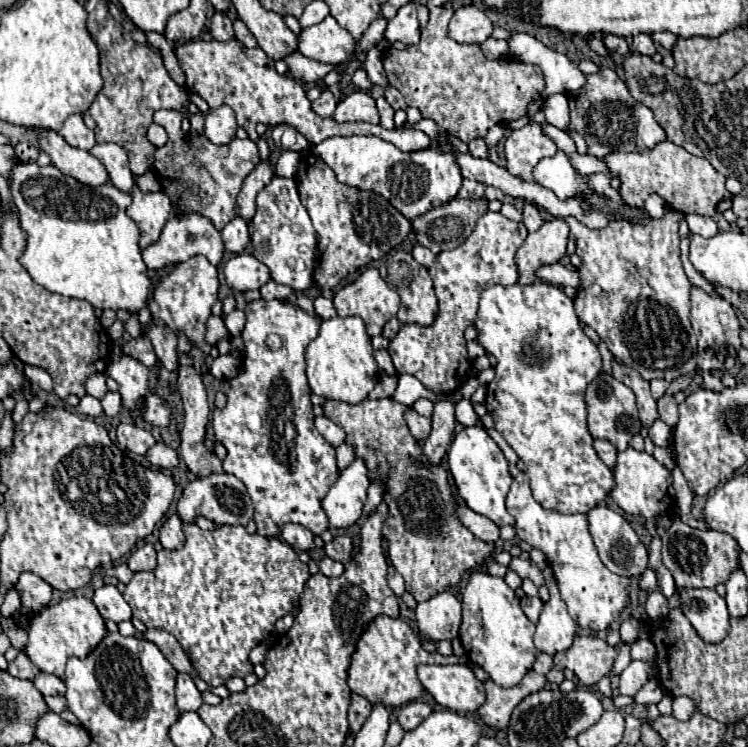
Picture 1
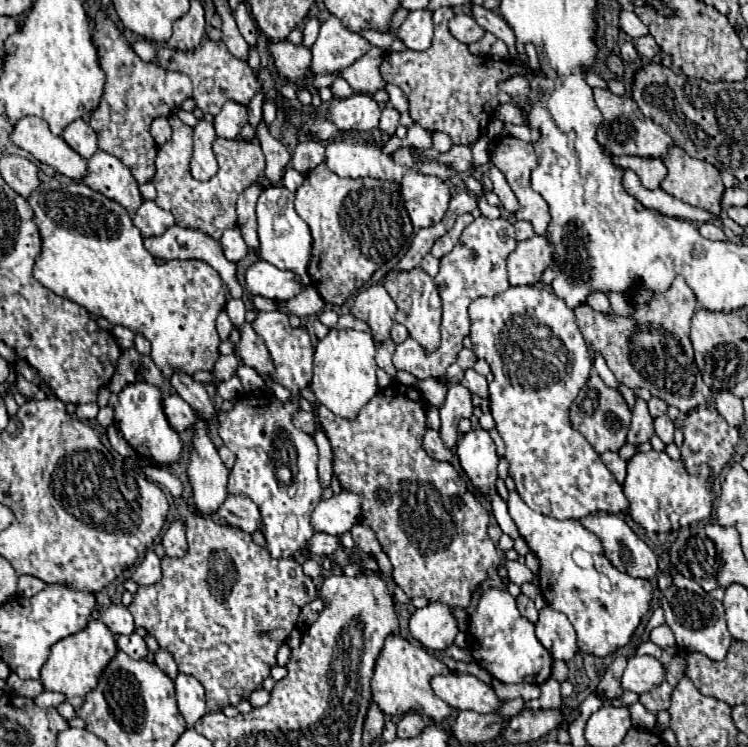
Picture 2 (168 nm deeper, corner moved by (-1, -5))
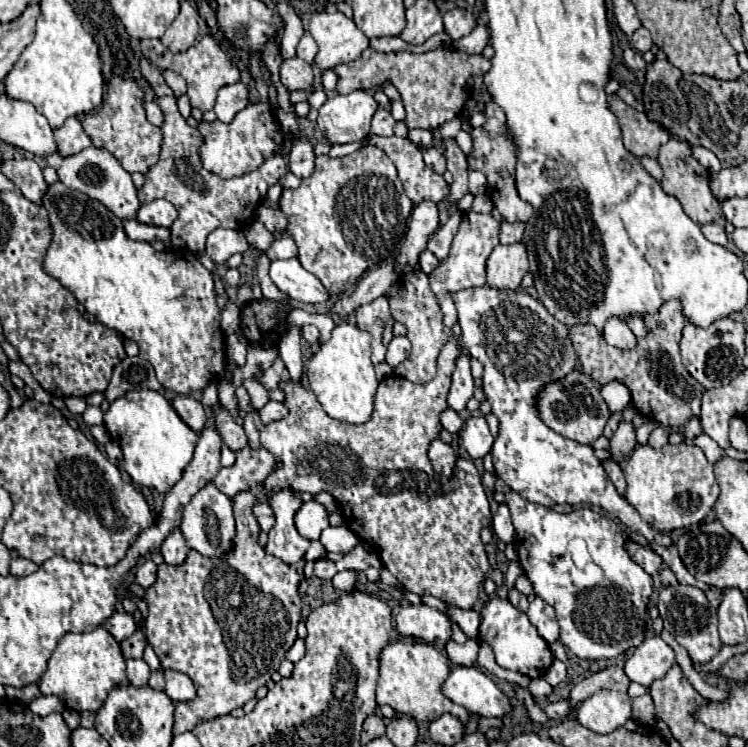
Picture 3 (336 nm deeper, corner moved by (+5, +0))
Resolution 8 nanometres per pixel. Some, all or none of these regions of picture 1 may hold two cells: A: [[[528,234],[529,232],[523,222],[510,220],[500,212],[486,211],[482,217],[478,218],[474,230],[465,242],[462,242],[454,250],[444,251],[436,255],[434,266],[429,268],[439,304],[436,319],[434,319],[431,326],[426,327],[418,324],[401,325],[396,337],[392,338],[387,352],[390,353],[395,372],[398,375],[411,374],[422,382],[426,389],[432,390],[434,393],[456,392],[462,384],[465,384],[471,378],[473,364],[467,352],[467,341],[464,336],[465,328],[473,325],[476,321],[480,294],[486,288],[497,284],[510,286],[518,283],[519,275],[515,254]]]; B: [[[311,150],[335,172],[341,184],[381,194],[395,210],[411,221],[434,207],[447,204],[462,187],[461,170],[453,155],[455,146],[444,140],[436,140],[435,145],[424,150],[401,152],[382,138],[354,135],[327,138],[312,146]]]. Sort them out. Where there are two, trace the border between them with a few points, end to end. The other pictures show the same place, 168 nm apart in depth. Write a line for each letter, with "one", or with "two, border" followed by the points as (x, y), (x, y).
A: one
B: one

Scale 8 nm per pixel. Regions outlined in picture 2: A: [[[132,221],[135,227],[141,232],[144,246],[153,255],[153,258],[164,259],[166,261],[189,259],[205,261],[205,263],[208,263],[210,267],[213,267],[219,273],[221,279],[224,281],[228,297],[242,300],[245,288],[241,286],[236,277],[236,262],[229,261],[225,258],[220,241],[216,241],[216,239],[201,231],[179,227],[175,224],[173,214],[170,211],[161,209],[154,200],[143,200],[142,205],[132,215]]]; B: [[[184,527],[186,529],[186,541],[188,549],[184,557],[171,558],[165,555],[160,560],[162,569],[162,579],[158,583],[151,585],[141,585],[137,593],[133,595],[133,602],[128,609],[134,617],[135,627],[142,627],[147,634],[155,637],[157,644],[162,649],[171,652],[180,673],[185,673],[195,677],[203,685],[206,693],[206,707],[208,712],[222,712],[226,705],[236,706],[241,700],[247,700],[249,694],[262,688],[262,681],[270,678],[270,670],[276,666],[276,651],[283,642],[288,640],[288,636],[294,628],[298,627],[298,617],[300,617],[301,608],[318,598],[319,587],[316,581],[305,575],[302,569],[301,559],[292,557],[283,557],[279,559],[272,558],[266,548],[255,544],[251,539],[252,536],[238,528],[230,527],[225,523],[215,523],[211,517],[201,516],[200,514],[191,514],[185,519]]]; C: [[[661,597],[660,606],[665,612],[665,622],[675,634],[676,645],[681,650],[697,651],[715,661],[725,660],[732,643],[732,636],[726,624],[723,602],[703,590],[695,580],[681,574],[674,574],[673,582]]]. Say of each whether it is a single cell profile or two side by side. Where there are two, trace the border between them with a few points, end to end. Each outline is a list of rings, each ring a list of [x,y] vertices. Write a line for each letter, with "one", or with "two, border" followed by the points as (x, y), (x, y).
A: two, border (174, 224), (157, 236), (148, 236), (143, 239)
B: one
C: one

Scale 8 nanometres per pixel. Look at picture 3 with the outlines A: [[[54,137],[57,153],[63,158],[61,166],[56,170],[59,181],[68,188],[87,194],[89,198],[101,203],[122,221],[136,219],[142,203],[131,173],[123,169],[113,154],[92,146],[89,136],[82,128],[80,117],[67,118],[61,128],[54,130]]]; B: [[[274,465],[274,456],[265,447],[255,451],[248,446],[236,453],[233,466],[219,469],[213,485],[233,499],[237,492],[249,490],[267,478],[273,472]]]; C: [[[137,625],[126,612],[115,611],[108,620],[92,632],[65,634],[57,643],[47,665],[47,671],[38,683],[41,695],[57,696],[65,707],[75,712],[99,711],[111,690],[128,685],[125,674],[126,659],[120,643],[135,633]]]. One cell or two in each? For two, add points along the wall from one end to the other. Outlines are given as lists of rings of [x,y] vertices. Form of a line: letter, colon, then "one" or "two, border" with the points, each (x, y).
A: two, border (91, 146), (77, 153), (63, 158)
B: one
C: two, border (102, 627), (111, 634), (120, 642)

